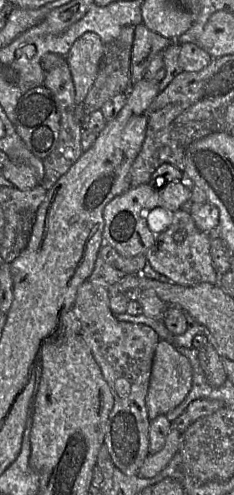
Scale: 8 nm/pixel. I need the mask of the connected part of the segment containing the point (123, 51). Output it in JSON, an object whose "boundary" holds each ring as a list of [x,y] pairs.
{"boundary":[[[126,25],[115,40],[105,45],[96,80],[83,102],[83,130],[88,129],[88,116],[92,112],[101,109],[113,96],[130,89],[134,35],[135,27]]]}

